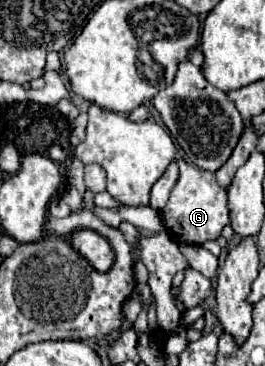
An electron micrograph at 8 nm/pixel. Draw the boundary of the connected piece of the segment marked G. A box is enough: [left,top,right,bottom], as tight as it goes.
[160,160,230,244]

